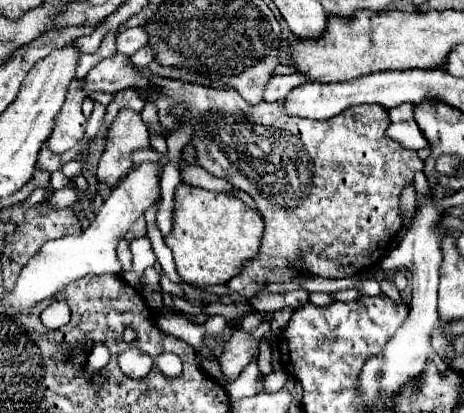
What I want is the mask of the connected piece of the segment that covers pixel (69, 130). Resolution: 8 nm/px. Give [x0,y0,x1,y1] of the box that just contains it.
[47,77,87,155]

